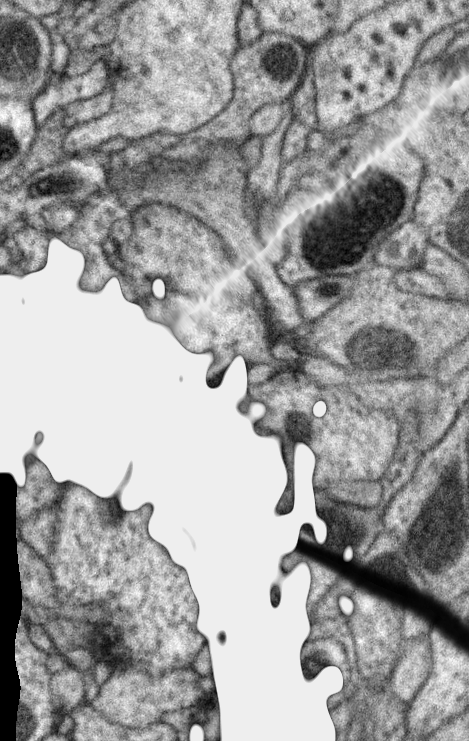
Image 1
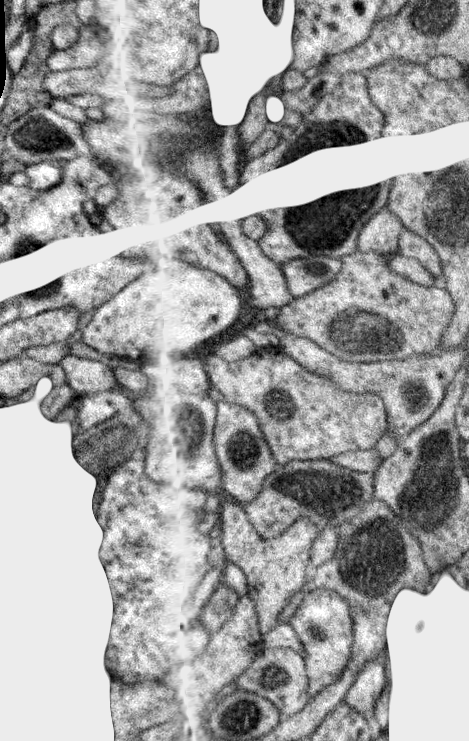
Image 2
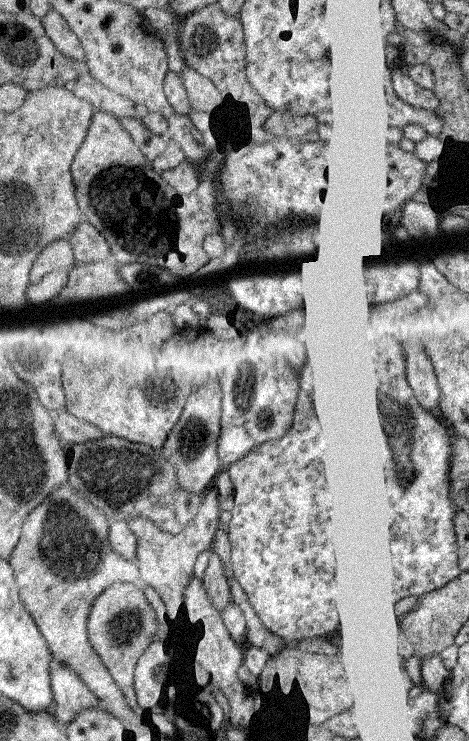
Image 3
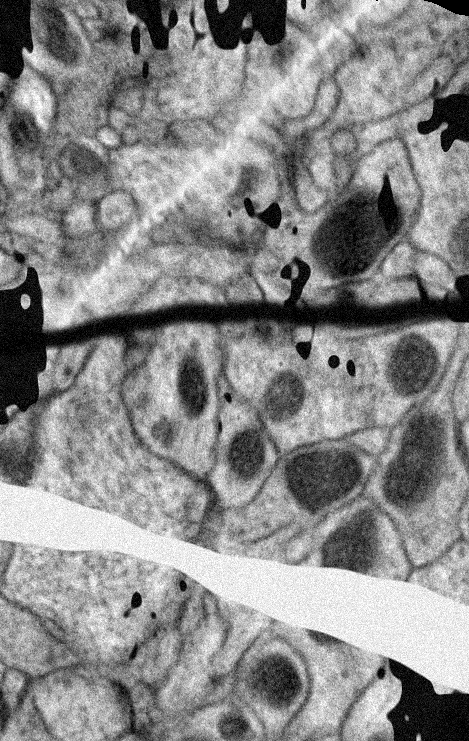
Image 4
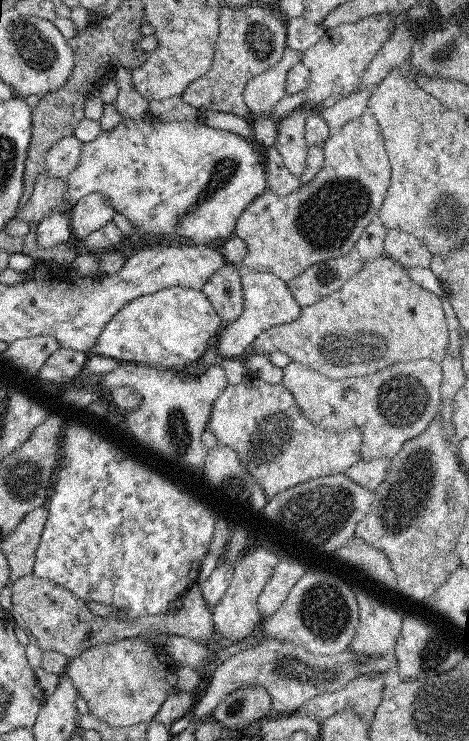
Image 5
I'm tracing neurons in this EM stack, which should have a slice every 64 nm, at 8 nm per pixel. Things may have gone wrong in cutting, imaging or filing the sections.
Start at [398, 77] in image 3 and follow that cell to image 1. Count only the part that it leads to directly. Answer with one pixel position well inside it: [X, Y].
[84, 111]

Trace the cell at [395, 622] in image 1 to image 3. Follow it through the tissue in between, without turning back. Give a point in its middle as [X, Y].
[122, 625]

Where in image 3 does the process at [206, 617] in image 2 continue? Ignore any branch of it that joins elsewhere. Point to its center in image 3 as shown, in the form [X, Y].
[218, 588]

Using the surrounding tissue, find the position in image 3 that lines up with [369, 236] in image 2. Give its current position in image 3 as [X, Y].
[98, 244]

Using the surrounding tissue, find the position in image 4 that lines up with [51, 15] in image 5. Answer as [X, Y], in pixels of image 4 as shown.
[81, 12]

